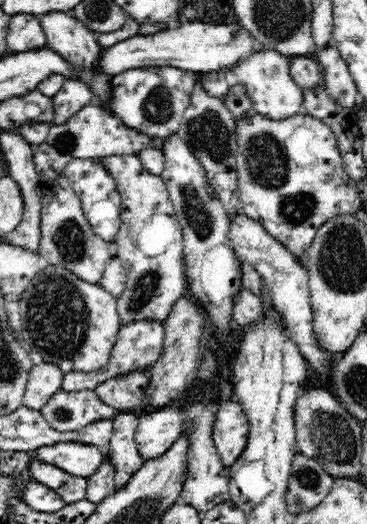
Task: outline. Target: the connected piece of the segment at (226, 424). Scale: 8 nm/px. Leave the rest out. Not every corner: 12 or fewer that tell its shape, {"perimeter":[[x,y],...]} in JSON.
{"perimeter":[[217,399],[212,438],[228,469],[245,449],[248,418],[235,399]]}

